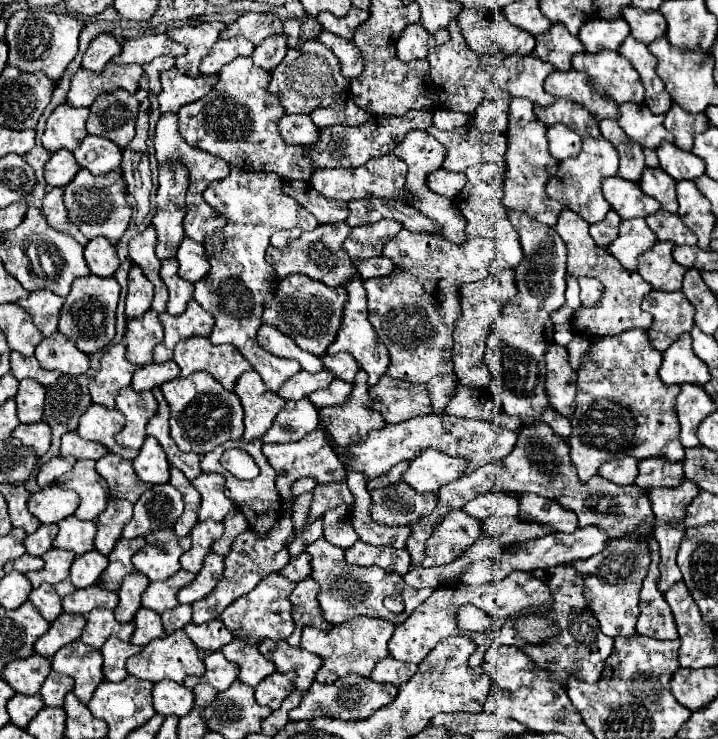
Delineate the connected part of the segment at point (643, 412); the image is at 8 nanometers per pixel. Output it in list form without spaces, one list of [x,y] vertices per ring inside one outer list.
[[[645,330],[621,332],[619,336],[591,342],[589,356],[585,356],[585,364],[579,368],[577,408],[571,416],[573,432],[569,436],[569,456],[581,482],[587,482],[591,476],[595,476],[603,462],[621,456],[633,456],[637,460],[657,456],[669,462],[683,462],[685,450],[679,442],[679,420],[673,410],[679,386],[659,380],[657,370],[661,366],[661,358],[663,354],[651,346]]]

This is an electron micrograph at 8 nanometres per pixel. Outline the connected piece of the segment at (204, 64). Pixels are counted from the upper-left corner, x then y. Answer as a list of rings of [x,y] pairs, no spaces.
[[[241,36],[237,38],[227,38],[227,40],[217,40],[211,50],[207,52],[207,56],[201,60],[201,66],[199,66],[199,72],[201,74],[219,74],[219,70],[233,62],[235,58],[239,56],[251,56],[253,52],[253,44]]]

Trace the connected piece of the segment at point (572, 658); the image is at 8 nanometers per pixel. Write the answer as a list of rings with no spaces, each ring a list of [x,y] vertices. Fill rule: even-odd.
[[[557,566],[551,570],[541,570],[541,572],[537,572],[537,576],[541,580],[545,580],[551,590],[551,598],[553,598],[551,616],[559,624],[559,636],[553,638],[551,642],[547,642],[545,646],[531,646],[531,648],[523,648],[523,650],[533,658],[533,662],[539,668],[545,668],[547,672],[551,672],[553,680],[557,680],[557,684],[563,684],[563,688],[565,688],[565,680],[569,680],[569,676],[577,676],[579,680],[595,684],[601,676],[603,660],[607,660],[613,650],[613,638],[601,634],[601,628],[599,628],[587,600],[581,594],[583,580],[571,566]]]

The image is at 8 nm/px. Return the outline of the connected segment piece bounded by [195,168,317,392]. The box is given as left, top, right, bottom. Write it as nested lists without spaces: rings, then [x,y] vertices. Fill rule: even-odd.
[[[231,168],[231,174],[225,180],[211,182],[205,188],[203,198],[227,218],[227,226],[205,242],[211,272],[205,280],[195,284],[195,300],[215,318],[209,340],[213,344],[233,344],[261,374],[263,382],[277,392],[289,374],[297,374],[301,366],[297,360],[273,356],[257,344],[255,328],[263,324],[263,304],[271,292],[269,280],[275,280],[273,268],[265,262],[265,250],[273,232],[295,226],[301,230],[313,230],[317,220],[297,200],[281,192],[281,178],[273,176],[273,172],[245,172]]]

